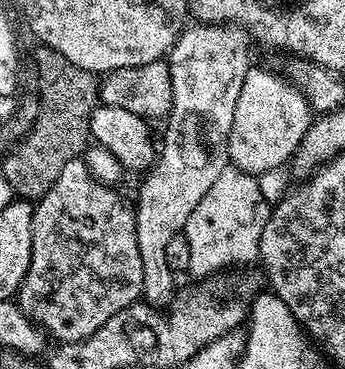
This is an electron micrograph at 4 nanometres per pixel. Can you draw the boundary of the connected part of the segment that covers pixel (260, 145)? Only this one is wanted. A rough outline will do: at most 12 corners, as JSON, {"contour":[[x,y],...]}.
{"contour":[[253,67],[241,83],[227,160],[271,173],[312,120],[290,80]]}

